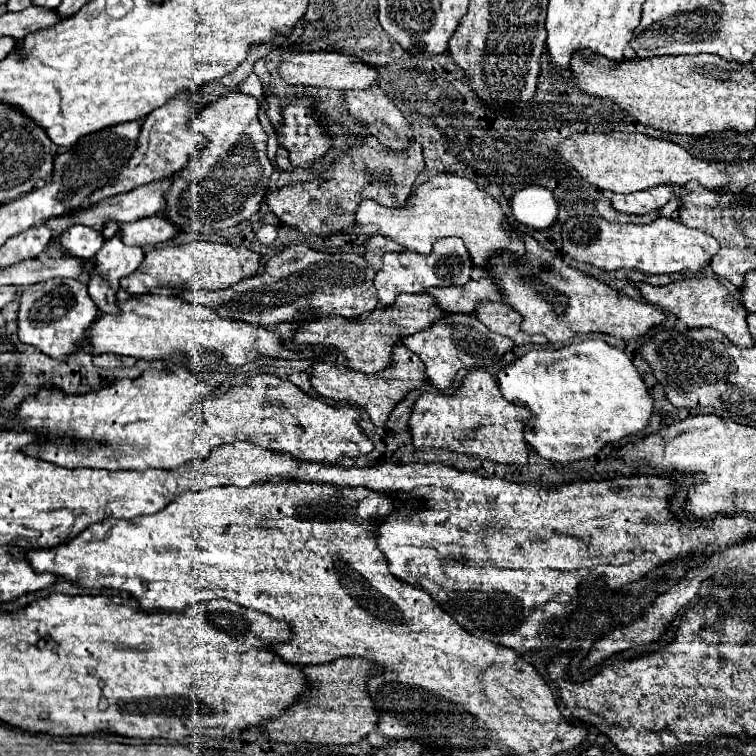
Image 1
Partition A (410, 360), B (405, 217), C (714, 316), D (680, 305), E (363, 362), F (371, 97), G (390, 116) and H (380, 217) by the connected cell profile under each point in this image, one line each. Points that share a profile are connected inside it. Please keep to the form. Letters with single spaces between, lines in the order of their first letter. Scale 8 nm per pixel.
A
B H
C D
E
F G

